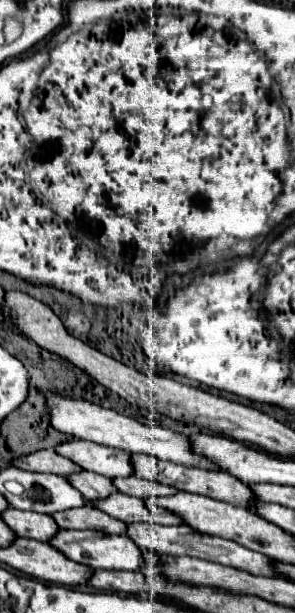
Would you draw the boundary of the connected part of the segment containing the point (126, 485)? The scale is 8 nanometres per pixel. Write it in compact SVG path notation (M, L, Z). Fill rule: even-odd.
M132 475L132 477L116 477L116 479L112 479L112 485L114 485L116 491L120 491L124 495L138 497L138 499L152 497L152 495L172 495L172 493L178 493L174 487L152 483L152 481L146 481L142 477L136 477L136 475Z

